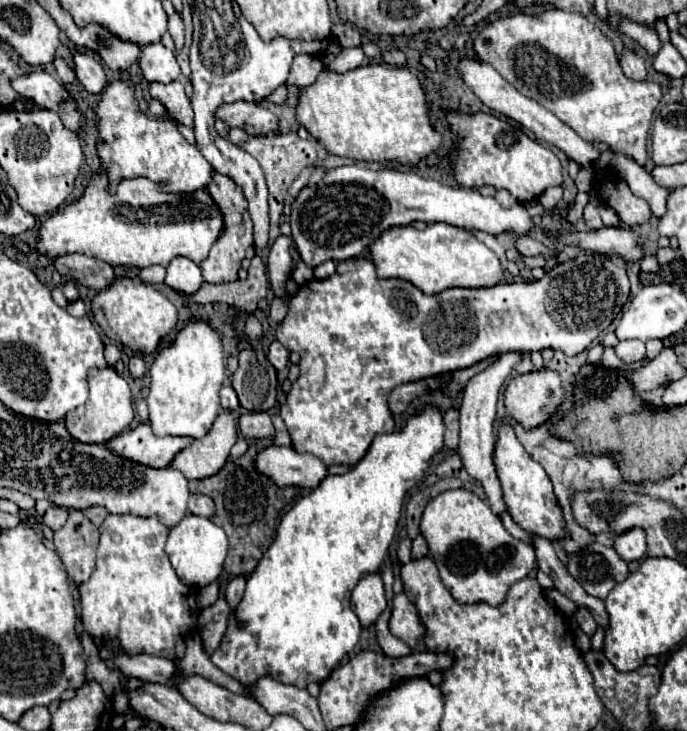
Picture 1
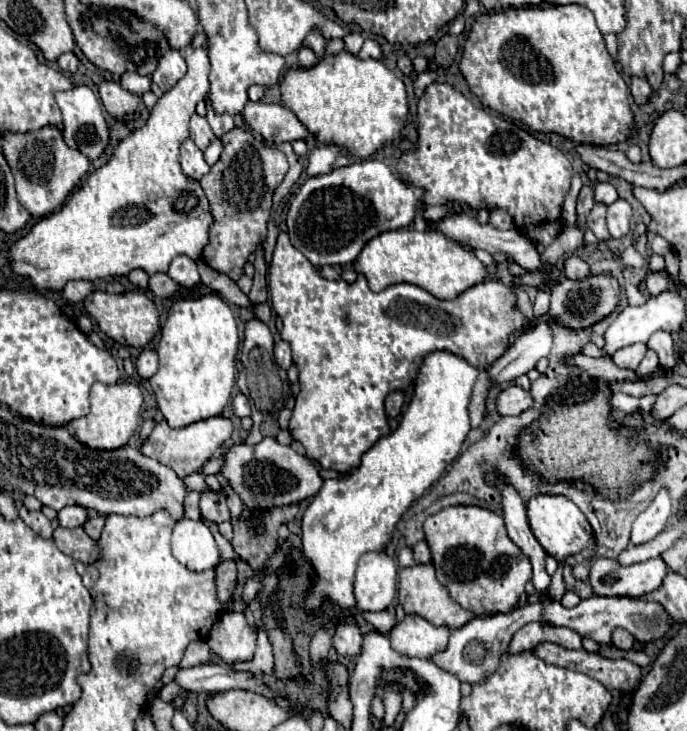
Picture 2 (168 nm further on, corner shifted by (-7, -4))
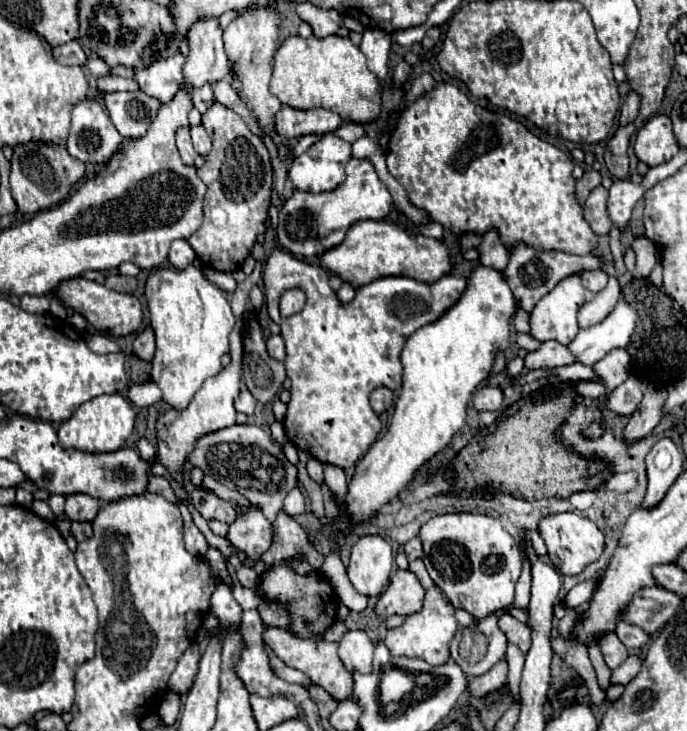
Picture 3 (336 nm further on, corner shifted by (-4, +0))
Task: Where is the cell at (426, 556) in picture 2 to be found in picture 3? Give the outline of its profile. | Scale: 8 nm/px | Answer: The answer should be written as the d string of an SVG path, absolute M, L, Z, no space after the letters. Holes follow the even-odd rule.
M420 538L408 540L408 542L404 544L404 552L406 552L406 556L408 556L410 562L416 560L416 558L422 558L424 552L422 552L422 542L420 542Z

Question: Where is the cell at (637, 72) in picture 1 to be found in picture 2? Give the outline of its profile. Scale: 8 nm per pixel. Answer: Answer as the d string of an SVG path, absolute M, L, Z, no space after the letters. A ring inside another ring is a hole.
M633 76L633 78L631 78L631 94L633 94L635 102L639 102L639 104L647 102L647 98L649 98L649 94L651 94L649 82L647 82L647 80L641 80L639 76Z

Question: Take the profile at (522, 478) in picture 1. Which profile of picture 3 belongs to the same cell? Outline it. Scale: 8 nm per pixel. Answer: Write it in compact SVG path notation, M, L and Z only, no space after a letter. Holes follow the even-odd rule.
M556 514L556 516L546 516L540 522L540 534L546 542L548 548L548 556L554 564L554 568L560 574L580 574L588 564L596 562L602 556L604 550L604 534L598 530L598 526L578 514Z

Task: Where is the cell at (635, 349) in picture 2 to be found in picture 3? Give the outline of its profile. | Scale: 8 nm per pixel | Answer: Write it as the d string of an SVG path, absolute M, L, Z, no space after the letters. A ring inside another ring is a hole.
M616 348L592 368L598 376L598 382L604 384L608 392L612 392L616 386L620 386L628 378L628 366L630 366L628 352L624 348Z

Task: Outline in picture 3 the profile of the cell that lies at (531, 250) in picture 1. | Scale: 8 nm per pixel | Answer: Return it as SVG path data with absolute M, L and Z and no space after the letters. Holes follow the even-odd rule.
M592 270L592 272L582 272L582 282L584 282L584 288L598 294L606 282L608 282L608 274L602 272L602 270Z

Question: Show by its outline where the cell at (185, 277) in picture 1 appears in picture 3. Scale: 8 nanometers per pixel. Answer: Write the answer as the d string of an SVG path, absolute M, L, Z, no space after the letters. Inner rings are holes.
M174 240L174 244L170 246L168 260L174 268L182 270L196 260L196 252L194 252L194 248L190 248L190 244L186 240Z

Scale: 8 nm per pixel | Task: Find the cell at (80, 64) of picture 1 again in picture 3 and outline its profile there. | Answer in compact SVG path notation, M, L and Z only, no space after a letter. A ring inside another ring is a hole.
M106 92L104 104L112 118L112 124L124 138L142 138L148 126L154 122L158 108L162 106L156 98L144 92Z

